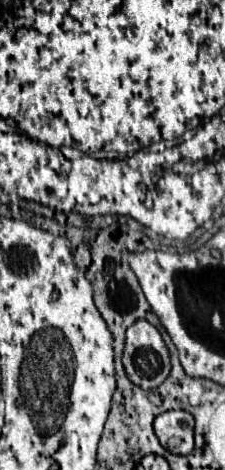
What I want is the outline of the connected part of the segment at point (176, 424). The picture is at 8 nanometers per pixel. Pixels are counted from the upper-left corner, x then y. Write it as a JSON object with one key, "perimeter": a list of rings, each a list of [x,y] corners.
{"perimeter":[[[169,410],[155,418],[155,434],[173,454],[189,454],[193,450],[193,428],[195,418],[185,410]]]}

